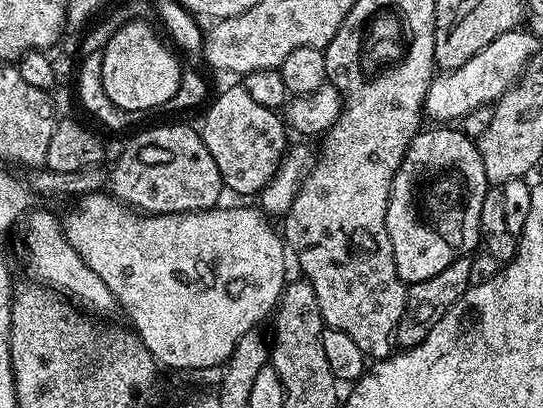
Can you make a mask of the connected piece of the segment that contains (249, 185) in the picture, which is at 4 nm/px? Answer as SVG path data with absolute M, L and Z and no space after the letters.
M240 86L226 88L214 101L209 101L210 109L200 123L202 141L208 146L216 166L220 169L222 183L227 189L242 196L261 193L282 164L282 157L288 151L286 136L288 128L283 117L268 106L259 106Z

